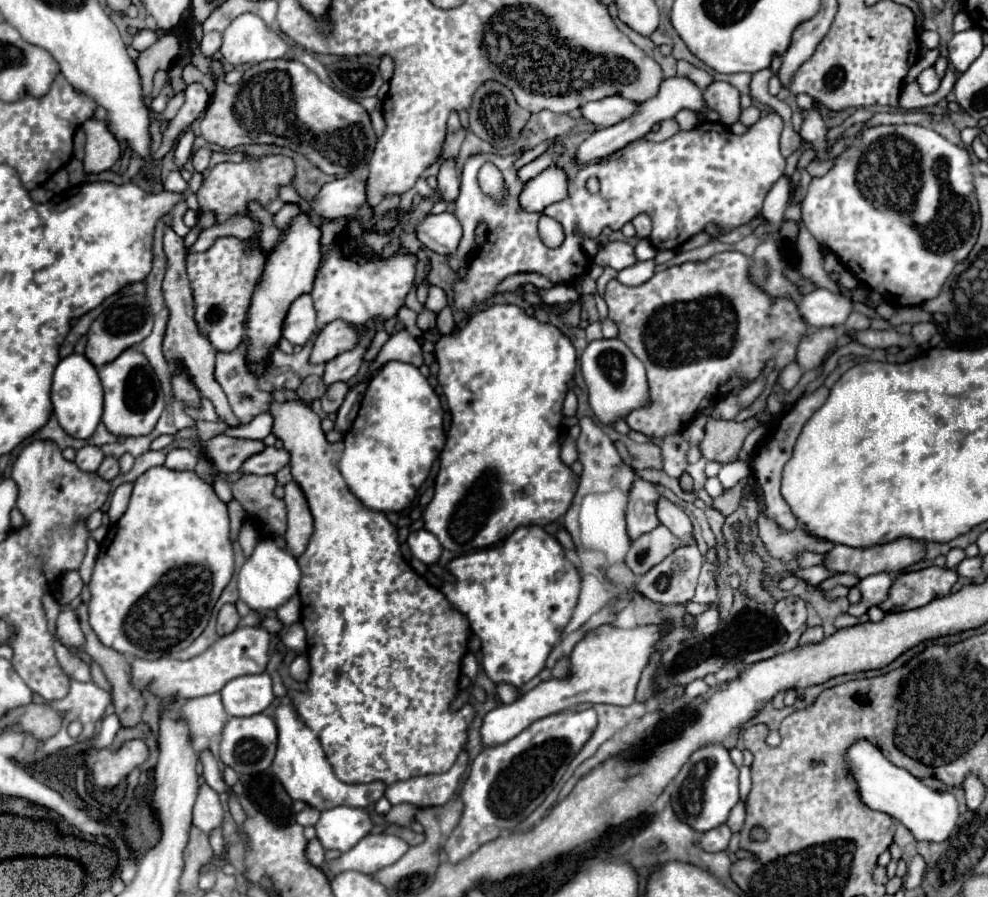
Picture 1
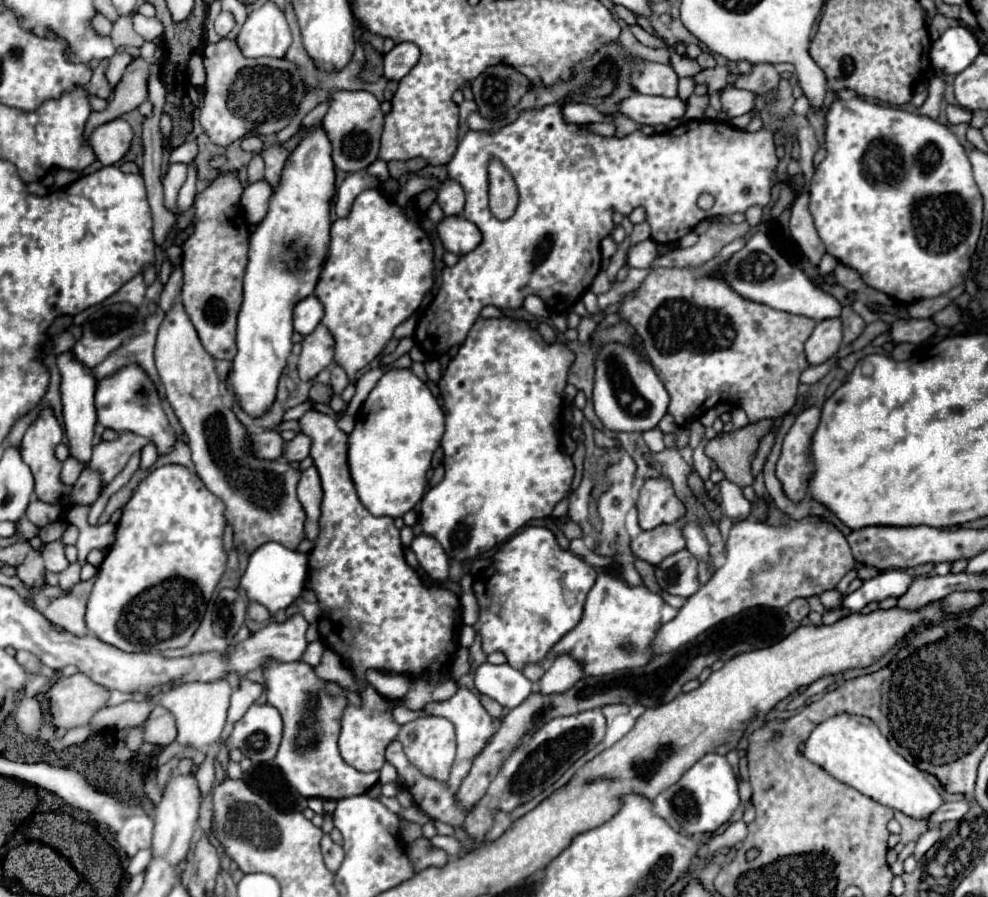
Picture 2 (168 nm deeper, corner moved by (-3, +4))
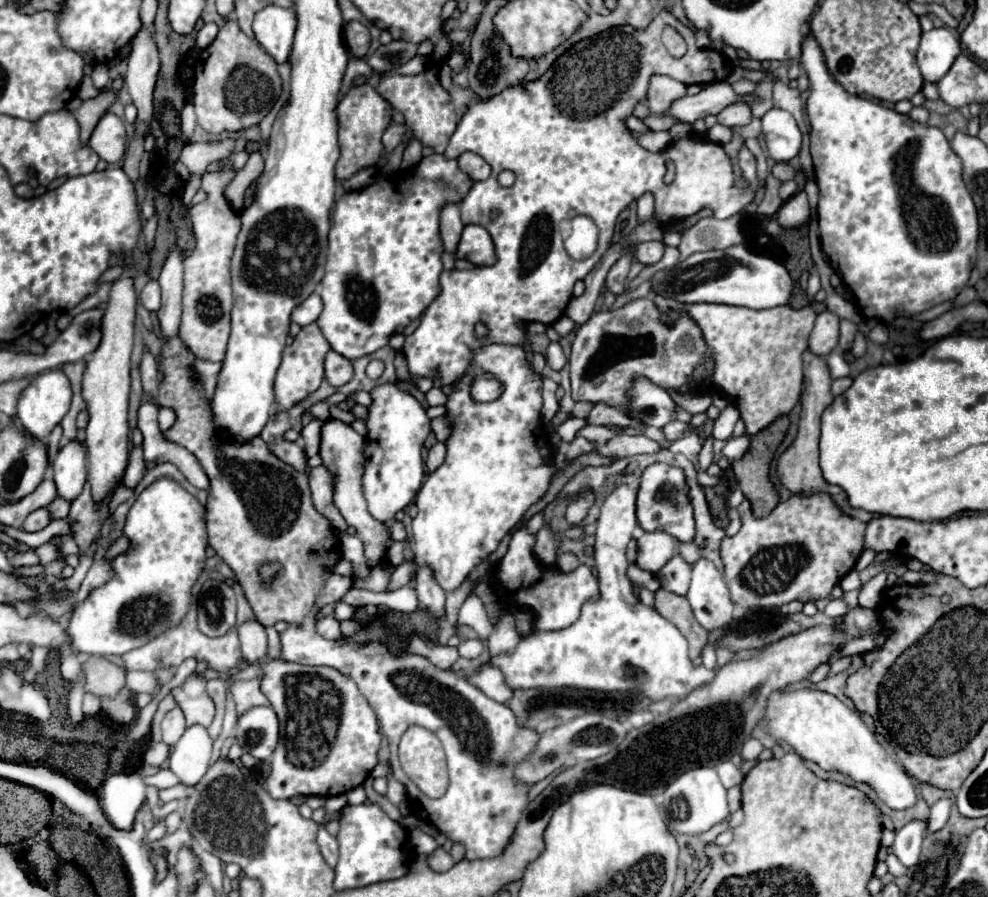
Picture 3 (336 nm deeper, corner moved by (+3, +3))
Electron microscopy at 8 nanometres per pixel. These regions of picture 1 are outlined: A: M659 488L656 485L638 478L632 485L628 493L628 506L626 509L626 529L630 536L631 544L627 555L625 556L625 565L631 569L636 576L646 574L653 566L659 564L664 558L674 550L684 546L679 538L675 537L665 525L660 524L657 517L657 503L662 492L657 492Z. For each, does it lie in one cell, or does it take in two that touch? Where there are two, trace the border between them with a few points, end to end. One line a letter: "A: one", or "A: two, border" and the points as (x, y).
A: two, border (660, 524), (645, 532), (631, 541)

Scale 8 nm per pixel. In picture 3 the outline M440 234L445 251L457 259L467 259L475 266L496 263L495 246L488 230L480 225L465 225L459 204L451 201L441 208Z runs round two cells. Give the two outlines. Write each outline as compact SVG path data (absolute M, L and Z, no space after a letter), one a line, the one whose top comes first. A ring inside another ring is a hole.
M451 201L441 208L440 215L440 234L445 251L456 256L458 244L465 229L462 221L460 206Z
M465 225L455 257L457 259L467 259L471 261L473 265L480 267L491 266L493 263L496 263L495 246L488 230L480 225Z

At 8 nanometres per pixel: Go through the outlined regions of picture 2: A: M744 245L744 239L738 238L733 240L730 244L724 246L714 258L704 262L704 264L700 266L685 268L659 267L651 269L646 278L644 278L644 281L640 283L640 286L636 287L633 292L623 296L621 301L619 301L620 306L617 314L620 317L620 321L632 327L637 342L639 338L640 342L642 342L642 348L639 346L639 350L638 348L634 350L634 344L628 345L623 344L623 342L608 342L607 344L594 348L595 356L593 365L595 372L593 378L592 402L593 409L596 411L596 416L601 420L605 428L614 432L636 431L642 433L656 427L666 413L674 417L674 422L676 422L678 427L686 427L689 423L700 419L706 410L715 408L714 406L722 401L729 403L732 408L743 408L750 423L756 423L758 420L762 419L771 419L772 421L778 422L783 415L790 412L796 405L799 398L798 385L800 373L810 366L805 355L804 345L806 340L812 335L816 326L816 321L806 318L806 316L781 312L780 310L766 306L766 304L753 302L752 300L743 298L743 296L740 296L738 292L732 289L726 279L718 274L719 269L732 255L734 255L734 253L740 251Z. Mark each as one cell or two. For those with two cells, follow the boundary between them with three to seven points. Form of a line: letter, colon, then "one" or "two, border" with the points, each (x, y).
A: two, border (639, 349), (639, 352), (654, 369), (655, 374), (668, 394), (667, 412)

